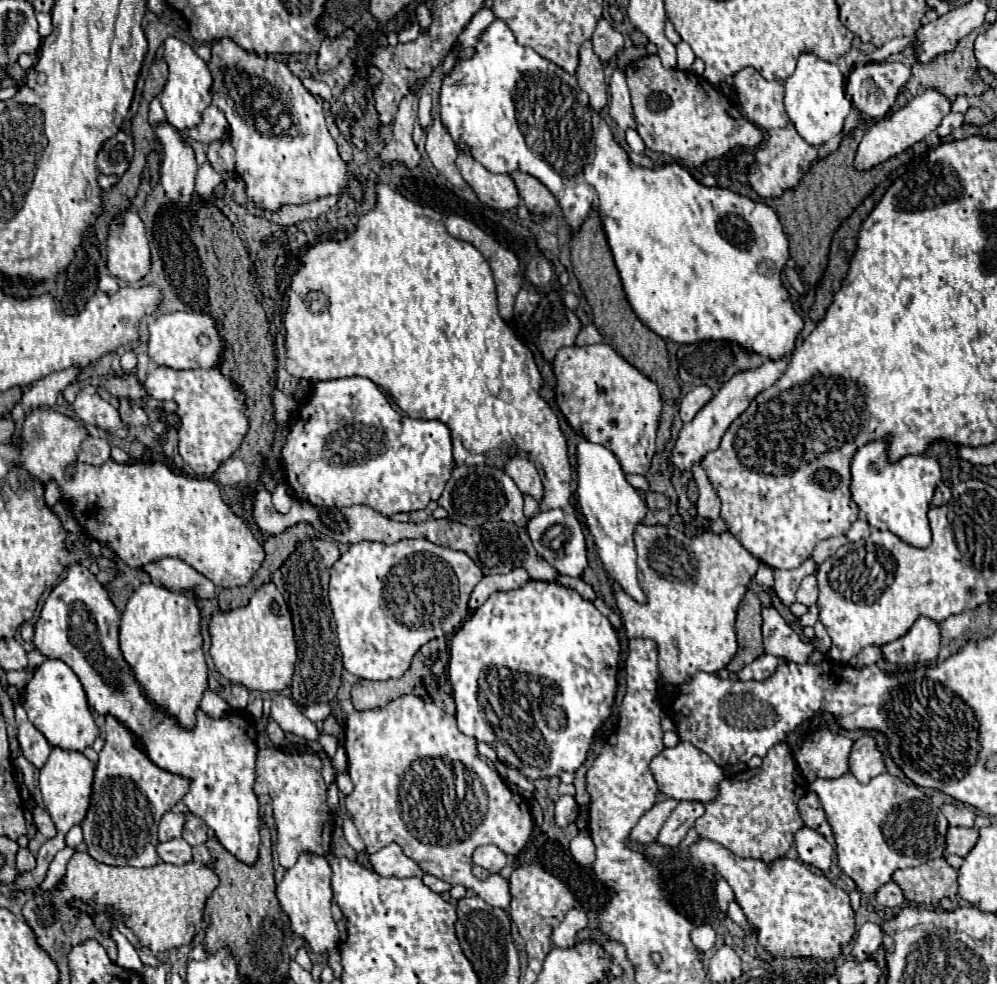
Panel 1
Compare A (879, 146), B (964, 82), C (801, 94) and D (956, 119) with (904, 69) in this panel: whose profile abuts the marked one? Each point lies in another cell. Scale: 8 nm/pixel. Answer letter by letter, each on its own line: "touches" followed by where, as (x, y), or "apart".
A: touches (883, 117)
B: touches (910, 75)
C: touches (847, 93)
D: apart

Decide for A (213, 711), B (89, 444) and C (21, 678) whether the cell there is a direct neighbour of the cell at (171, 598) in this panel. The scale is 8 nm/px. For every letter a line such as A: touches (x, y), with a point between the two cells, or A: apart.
A: touches (202, 697)
B: apart
C: apart

